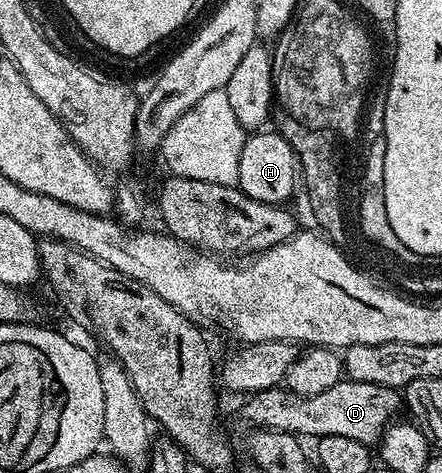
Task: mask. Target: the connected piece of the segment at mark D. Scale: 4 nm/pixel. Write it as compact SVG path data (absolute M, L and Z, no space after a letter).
M342 380L326 392L318 392L318 396L298 396L286 388L272 386L268 390L257 390L247 401L240 414L249 422L249 427L281 430L311 440L350 436L350 440L358 440L369 448L379 443L397 417L395 414L402 410L402 394L397 387L351 380Z

